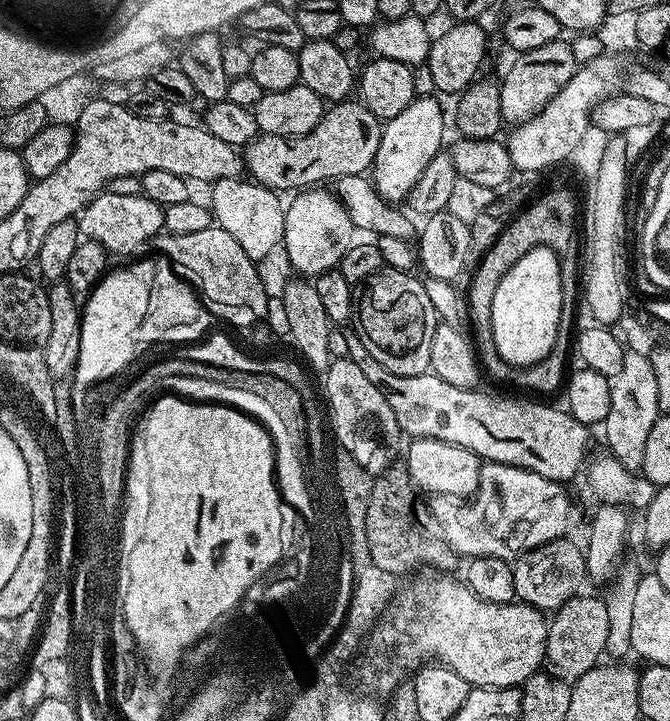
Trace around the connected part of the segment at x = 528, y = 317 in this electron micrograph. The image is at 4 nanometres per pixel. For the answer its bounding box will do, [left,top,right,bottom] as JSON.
[492,248,564,369]

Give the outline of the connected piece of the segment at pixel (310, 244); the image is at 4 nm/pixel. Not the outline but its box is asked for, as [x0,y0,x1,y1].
[282,186,354,278]

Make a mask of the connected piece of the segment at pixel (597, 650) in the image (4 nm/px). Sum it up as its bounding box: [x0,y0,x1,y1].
[545,594,608,684]

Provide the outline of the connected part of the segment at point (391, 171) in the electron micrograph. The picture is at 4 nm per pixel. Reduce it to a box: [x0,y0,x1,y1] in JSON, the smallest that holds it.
[370,94,444,202]

